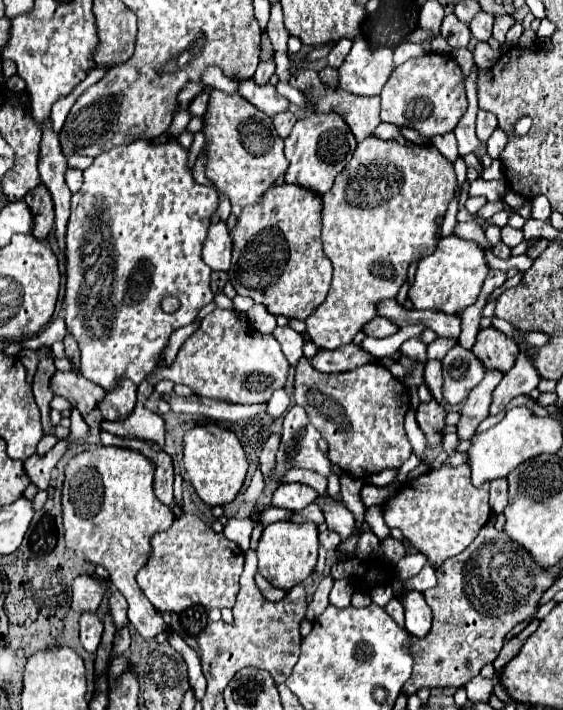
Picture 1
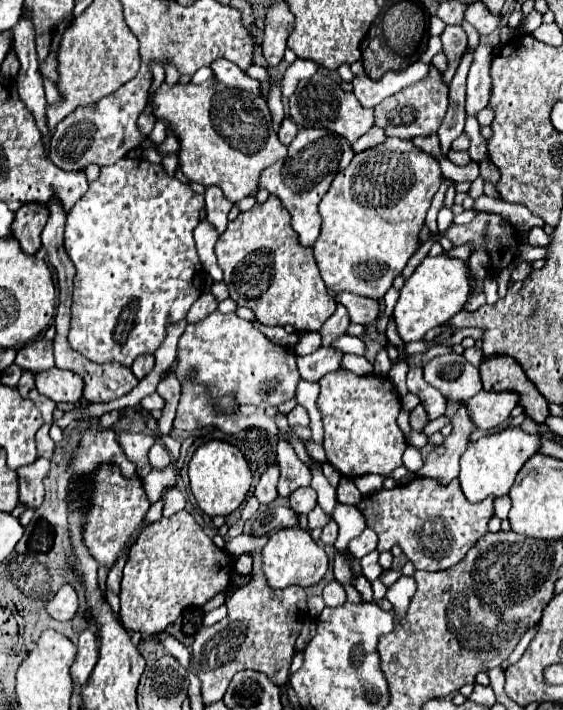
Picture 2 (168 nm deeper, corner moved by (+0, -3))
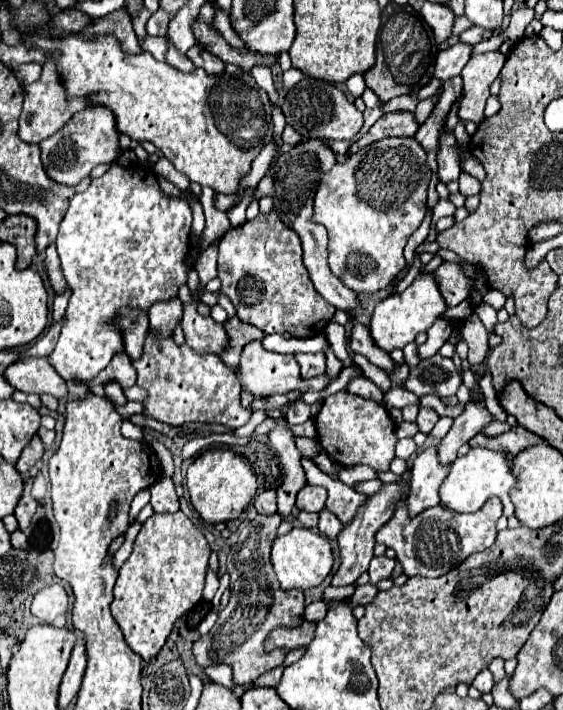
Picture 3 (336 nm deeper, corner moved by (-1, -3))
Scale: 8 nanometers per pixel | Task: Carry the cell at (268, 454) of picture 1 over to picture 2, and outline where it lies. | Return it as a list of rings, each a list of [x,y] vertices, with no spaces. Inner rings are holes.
[[[271,465],[259,479],[255,487],[255,497],[259,499],[261,505],[271,503],[277,497],[277,479],[279,479],[279,467]]]

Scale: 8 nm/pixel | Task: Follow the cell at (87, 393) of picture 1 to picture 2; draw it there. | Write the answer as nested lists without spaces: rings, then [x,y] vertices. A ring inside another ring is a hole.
[[[57,367],[35,373],[35,387],[41,395],[53,399],[55,403],[59,403],[59,401],[75,403],[83,395],[81,377],[71,371],[57,369]]]

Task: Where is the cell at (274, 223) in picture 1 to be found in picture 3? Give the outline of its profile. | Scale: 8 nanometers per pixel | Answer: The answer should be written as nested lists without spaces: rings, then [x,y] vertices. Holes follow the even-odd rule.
[[[276,209],[224,233],[218,253],[218,279],[222,281],[220,291],[232,301],[238,317],[264,333],[320,335],[336,311],[316,293],[300,257],[300,237],[280,219]]]

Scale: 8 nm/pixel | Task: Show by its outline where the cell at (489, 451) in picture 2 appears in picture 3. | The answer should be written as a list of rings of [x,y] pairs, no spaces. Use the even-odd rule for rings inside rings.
[[[476,447],[452,463],[450,475],[446,477],[444,487],[440,487],[440,501],[456,513],[474,513],[486,503],[486,499],[496,495],[502,499],[508,517],[514,513],[514,505],[510,501],[510,489],[516,485],[516,481],[518,479],[508,459],[508,451],[492,451],[486,447]]]

